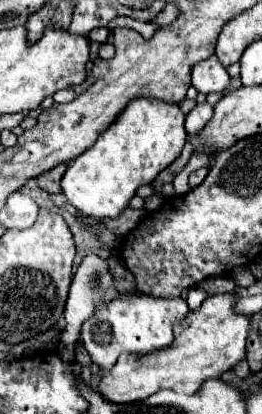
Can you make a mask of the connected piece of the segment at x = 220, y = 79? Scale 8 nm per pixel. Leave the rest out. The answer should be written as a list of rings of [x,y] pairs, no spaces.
[[[211,55],[205,61],[199,61],[193,67],[193,85],[199,93],[213,93],[213,91],[225,91],[229,85],[229,75],[225,67],[219,63],[215,55]]]

